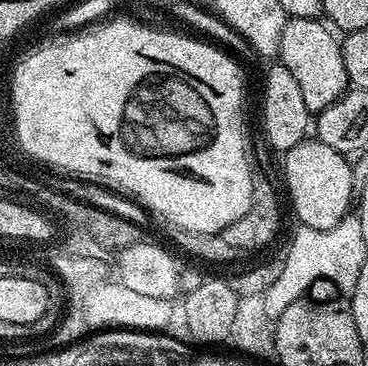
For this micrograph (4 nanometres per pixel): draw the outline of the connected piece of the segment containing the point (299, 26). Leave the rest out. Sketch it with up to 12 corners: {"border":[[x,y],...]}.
{"border":[[288,18],[278,58],[310,112],[349,89],[342,42],[323,21]]}

